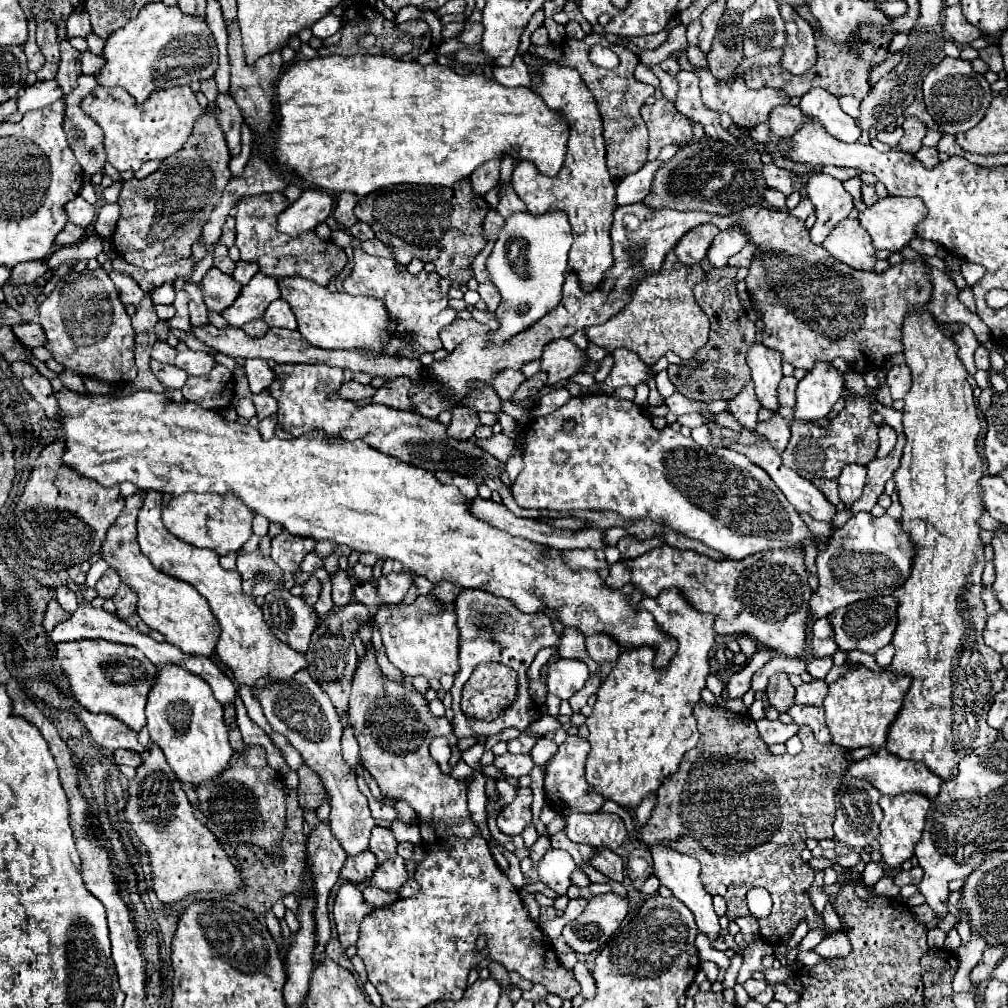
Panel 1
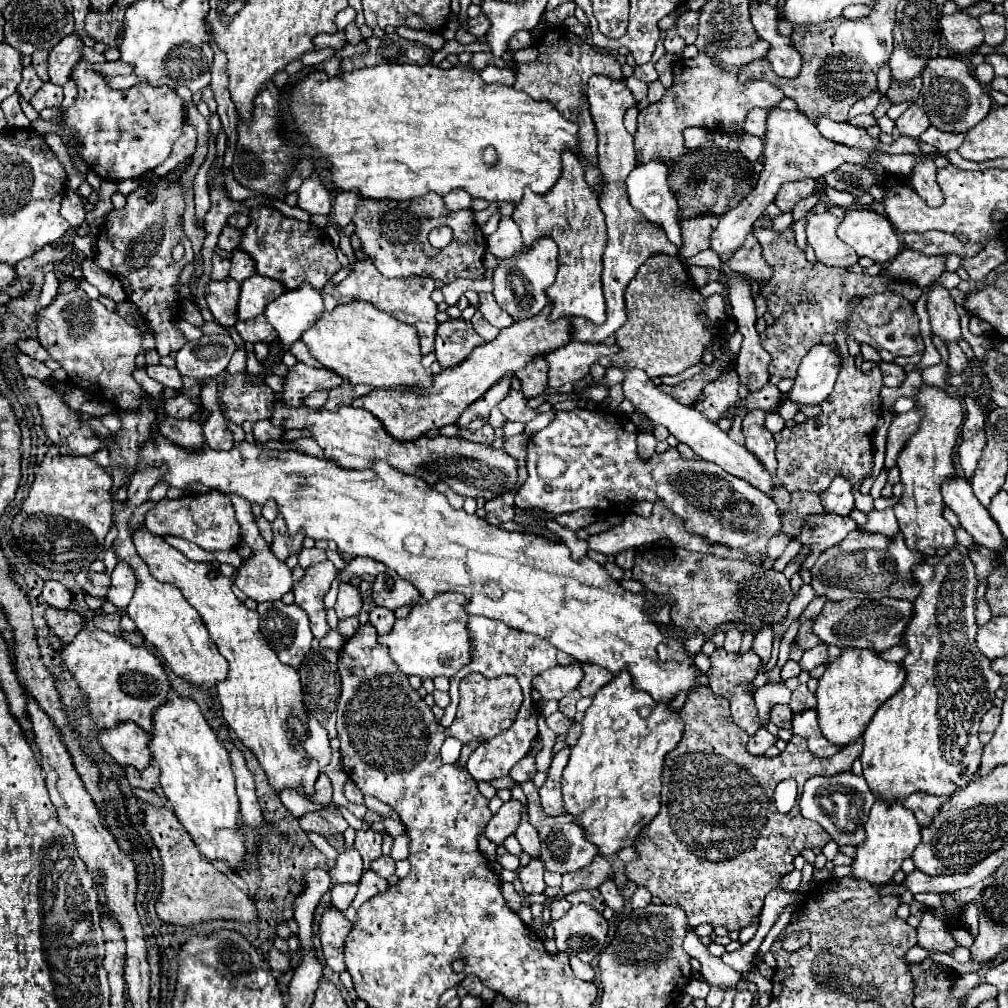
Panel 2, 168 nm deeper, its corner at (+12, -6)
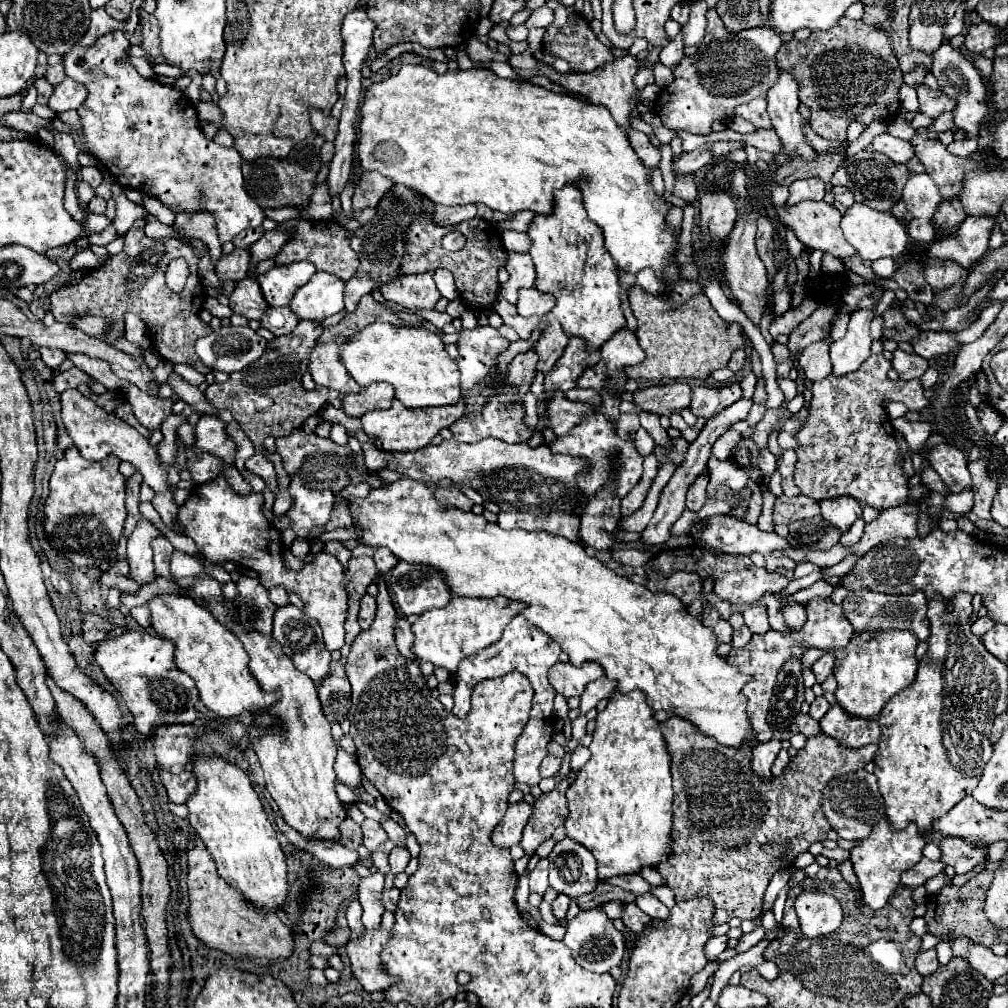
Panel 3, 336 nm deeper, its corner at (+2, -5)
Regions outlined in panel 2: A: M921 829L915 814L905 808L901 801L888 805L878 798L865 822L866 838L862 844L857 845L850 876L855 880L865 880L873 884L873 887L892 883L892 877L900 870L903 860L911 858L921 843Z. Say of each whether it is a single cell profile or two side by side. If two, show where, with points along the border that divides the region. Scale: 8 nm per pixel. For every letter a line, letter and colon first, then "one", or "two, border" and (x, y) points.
A: one

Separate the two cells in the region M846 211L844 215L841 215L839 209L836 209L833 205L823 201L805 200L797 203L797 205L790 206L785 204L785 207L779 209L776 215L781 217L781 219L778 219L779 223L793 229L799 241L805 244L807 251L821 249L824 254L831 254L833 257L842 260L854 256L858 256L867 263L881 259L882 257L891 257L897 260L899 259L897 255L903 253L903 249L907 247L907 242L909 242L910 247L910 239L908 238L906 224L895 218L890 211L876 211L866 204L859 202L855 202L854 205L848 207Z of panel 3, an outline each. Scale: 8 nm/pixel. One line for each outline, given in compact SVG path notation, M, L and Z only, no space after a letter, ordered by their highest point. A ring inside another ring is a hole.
M805 200L797 203L797 205L790 206L785 204L785 207L779 209L776 215L781 217L781 219L778 219L779 223L793 229L799 241L805 244L807 251L821 249L824 254L831 254L833 257L845 260L858 256L858 254L857 250L845 239L840 226L844 215L841 215L839 212L839 209L823 201Z
M855 202L854 205L848 207L846 211L847 212L845 212L840 223L841 229L843 230L846 241L848 241L848 243L857 250L858 257L863 261L870 263L881 259L882 257L891 257L897 260L899 259L897 255L899 255L899 253L903 253L903 249L907 247L907 242L909 242L910 247L910 239L908 238L906 224L895 218L890 211L876 211L866 204L859 202Z

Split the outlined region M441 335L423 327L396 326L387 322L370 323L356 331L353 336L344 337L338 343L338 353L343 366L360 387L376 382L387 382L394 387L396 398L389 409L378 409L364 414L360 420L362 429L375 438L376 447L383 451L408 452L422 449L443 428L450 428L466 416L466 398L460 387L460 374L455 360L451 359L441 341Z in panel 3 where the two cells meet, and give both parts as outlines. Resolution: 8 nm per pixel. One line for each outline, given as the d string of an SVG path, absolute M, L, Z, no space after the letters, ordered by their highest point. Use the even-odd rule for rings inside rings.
M375 322L356 331L353 336L340 340L338 353L343 366L362 388L376 382L387 382L394 387L396 399L407 408L451 406L463 397L459 383L460 374L455 360L450 358L441 340L441 335L423 327Z
M394 398L394 402L392 402L391 407L389 409L378 409L369 411L364 414L360 420L362 424L362 429L366 431L369 437L375 438L376 447L380 448L383 451L398 451L398 452L408 452L408 451L416 451L418 449L422 449L422 447L426 447L431 444L431 440L435 437L435 435L439 434L439 432L443 428L450 428L451 425L455 424L455 422L461 421L462 418L466 416L466 398L460 398L458 403L454 403L451 406L432 406L432 407L424 407L424 408L407 408L403 403L398 401L398 399Z

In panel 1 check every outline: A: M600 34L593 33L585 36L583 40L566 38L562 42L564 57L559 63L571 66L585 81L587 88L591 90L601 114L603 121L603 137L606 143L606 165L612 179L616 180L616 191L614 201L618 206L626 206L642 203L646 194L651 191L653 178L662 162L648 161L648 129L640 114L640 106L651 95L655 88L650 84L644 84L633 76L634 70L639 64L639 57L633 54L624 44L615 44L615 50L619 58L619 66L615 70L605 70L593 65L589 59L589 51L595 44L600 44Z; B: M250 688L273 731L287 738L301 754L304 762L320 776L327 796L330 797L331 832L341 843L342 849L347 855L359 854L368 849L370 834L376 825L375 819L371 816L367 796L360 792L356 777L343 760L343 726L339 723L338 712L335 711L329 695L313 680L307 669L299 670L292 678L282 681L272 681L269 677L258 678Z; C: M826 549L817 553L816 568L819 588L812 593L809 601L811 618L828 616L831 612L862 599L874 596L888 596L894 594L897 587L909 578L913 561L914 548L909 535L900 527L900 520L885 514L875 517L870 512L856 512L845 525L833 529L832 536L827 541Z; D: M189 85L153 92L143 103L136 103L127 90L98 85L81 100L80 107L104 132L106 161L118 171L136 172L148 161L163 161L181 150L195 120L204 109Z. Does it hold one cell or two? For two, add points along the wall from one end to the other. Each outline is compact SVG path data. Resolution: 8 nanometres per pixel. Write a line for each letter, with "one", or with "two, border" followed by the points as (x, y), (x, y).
A: two, border (647, 160), (641, 169), (616, 180)
B: one
C: one
D: one

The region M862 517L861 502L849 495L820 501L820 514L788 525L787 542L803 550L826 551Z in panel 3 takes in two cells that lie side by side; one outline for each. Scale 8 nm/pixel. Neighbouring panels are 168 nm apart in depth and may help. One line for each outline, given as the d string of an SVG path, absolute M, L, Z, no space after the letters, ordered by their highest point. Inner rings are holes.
M849 495L820 501L820 514L824 522L832 523L836 530L846 532L854 521L862 517L861 502Z
M819 514L788 525L787 542L803 550L826 551L840 543L841 535L842 531L836 530L832 523L824 522Z

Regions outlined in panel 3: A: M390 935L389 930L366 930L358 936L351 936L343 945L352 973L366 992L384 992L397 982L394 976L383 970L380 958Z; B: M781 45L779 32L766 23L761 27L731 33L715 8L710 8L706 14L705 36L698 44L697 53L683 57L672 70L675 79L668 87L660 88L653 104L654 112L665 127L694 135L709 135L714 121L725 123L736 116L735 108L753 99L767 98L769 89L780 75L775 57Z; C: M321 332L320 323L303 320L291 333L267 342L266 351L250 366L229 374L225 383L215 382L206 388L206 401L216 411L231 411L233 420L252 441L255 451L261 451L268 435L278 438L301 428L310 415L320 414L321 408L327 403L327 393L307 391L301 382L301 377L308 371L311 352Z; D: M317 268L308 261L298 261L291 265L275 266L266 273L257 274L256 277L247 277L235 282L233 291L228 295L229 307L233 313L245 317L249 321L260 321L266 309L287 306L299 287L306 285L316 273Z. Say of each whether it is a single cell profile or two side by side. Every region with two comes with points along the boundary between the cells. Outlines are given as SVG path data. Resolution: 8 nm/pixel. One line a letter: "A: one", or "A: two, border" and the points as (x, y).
A: one
B: one
C: one
D: two, border (256, 277), (261, 294), (268, 306)

